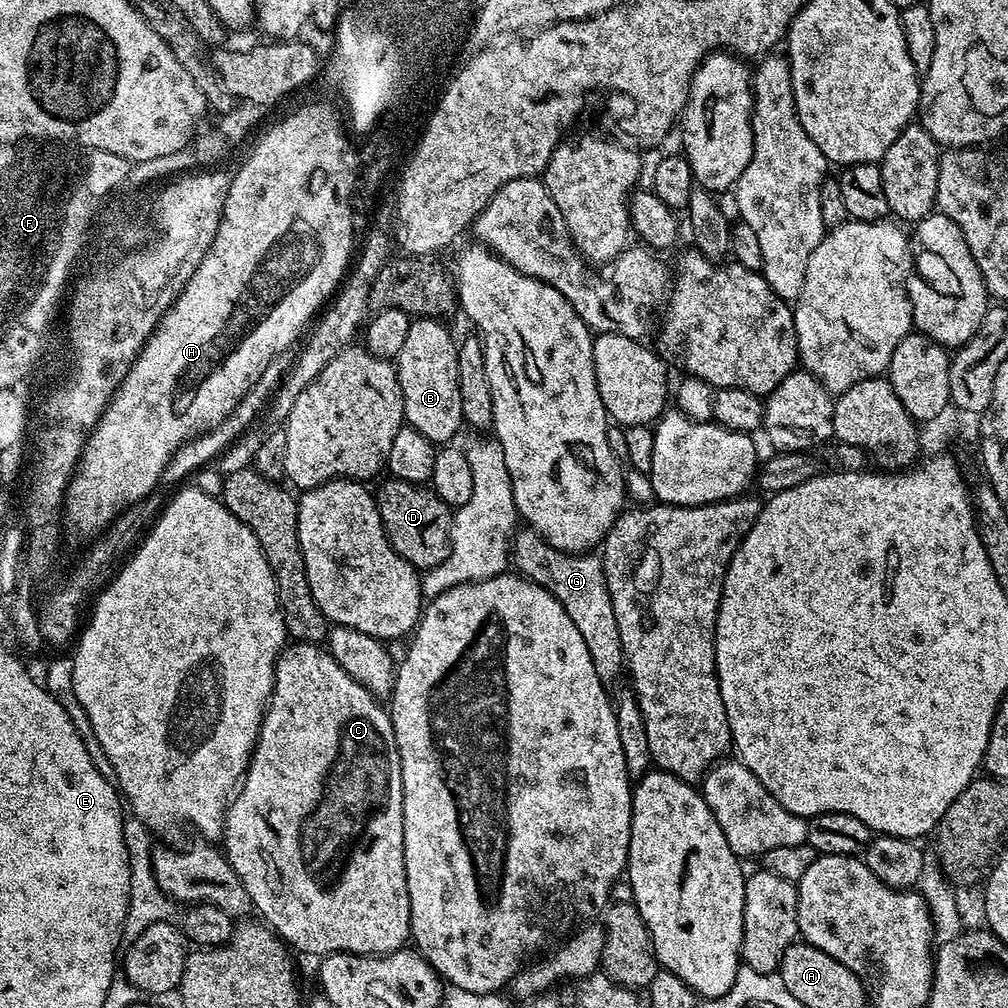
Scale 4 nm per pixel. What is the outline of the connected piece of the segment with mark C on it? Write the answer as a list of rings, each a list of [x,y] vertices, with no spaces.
[[[299,642],[285,647],[284,651],[280,654],[279,660],[276,662],[276,681],[272,687],[272,699],[268,701],[264,721],[260,723],[260,736],[256,739],[256,746],[252,750],[252,759],[248,761],[248,771],[244,773],[242,783],[239,785],[235,795],[231,797],[228,805],[228,810],[224,818],[224,834],[222,837],[222,851],[228,858],[228,864],[234,870],[234,874],[238,874],[238,878],[248,895],[251,907],[253,909],[257,908],[260,911],[259,919],[267,924],[288,945],[289,949],[295,950],[297,953],[299,953],[298,951],[313,952],[316,958],[323,958],[334,952],[387,954],[403,949],[405,947],[404,939],[406,941],[409,939],[412,926],[412,911],[410,910],[410,902],[408,901],[408,883],[406,882],[406,866],[404,865],[404,791],[402,790],[402,770],[400,769],[400,755],[398,754],[398,746],[396,745],[396,735],[392,729],[392,718],[389,709],[385,705],[383,708],[380,704],[383,703],[377,697],[373,696],[372,693],[367,692],[354,678],[350,678],[350,674],[346,674],[346,670],[342,670],[342,666],[338,661],[325,651],[323,647]]]

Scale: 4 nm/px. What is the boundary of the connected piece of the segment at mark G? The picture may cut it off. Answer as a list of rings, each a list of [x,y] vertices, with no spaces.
[[[520,530],[515,533],[510,544],[510,560],[519,575],[529,577],[540,584],[570,614],[574,626],[578,626],[578,634],[582,634],[582,642],[586,642],[586,650],[590,650],[590,658],[594,662],[594,670],[605,686],[619,678],[625,671],[624,647],[622,634],[618,634],[618,618],[614,618],[614,606],[610,602],[610,590],[604,577],[604,561],[596,554],[573,554],[559,552],[554,546],[547,544],[537,532]]]

